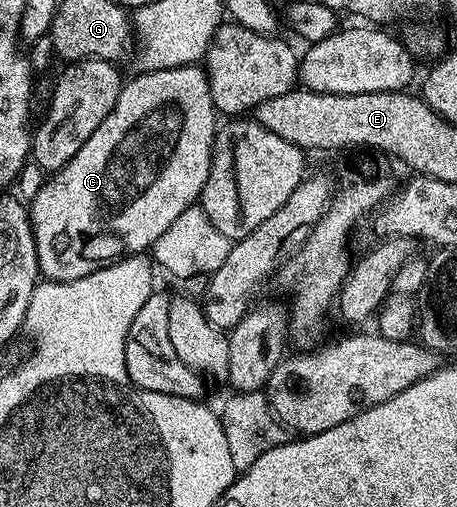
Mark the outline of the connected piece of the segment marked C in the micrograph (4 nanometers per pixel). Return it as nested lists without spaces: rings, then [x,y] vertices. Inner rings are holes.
[[[201,64],[181,65],[175,69],[161,69],[151,73],[139,72],[138,77],[134,77],[123,84],[120,95],[116,99],[116,107],[108,111],[108,119],[92,131],[88,138],[88,143],[72,155],[72,159],[63,169],[58,170],[49,179],[46,179],[39,193],[28,201],[28,212],[30,214],[30,226],[34,232],[34,242],[36,243],[36,259],[38,260],[39,274],[47,281],[75,281],[84,279],[84,275],[92,275],[92,271],[100,271],[104,267],[114,265],[117,261],[123,261],[125,257],[142,255],[147,252],[172,223],[176,223],[185,209],[189,205],[195,204],[201,198],[204,191],[204,183],[208,183],[208,173],[212,167],[212,147],[214,146],[214,134],[216,124],[216,110],[210,98],[210,81],[206,78],[206,70]]]

